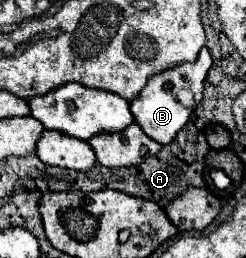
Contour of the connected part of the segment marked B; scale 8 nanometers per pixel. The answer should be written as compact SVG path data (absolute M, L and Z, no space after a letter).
M202 48L200 54L198 54L198 60L192 62L192 64L180 64L172 70L164 70L160 74L154 74L148 84L144 86L144 90L140 92L140 96L136 100L130 102L130 110L134 114L134 120L136 124L150 136L154 138L156 142L160 144L170 144L176 134L186 126L188 118L192 116L192 108L186 108L178 102L178 92L182 88L190 88L194 92L194 100L196 104L202 100L202 92L204 92L204 80L206 80L206 74L212 66L212 56L208 52L208 48Z

